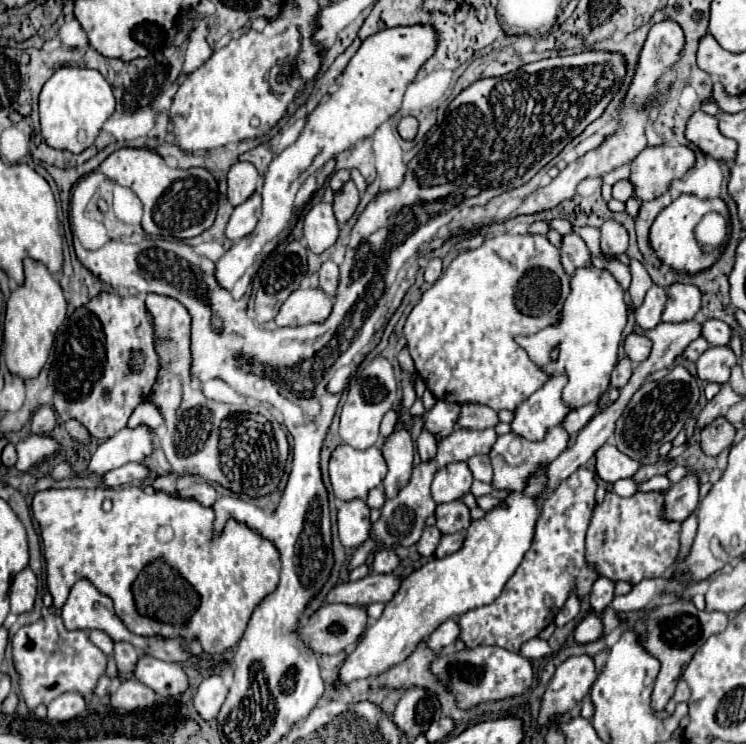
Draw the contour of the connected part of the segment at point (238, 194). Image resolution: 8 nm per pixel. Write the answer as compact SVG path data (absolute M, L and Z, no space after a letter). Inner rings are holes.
M234 162L228 172L228 200L232 206L242 204L256 190L258 172L252 162Z

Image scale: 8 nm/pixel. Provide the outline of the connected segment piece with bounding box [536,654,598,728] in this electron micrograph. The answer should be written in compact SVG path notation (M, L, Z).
M570 656L568 660L564 660L544 696L542 696L542 704L540 704L540 714L538 714L538 726L540 728L552 728L554 726L554 716L564 714L568 710L572 710L578 702L582 702L582 698L590 692L590 686L596 680L596 668L594 668L594 660L590 656Z

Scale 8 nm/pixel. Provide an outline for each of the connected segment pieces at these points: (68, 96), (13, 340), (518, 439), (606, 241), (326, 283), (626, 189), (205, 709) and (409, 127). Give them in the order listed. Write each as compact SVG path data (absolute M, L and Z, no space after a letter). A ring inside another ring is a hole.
M62 66L40 92L40 126L48 146L80 154L98 136L102 124L114 114L114 94L98 70Z
M24 258L24 284L18 286L6 306L4 320L4 358L12 374L28 380L42 370L54 342L54 334L66 316L66 298L62 286L52 278L48 268L32 258Z
M562 426L550 428L546 432L544 440L538 440L538 442L524 440L522 436L514 434L514 432L498 436L498 440L494 442L494 446L488 454L492 460L492 468L494 468L492 484L502 490L522 490L526 486L528 476L534 474L542 464L550 464L566 446L568 446L568 432Z
M606 220L600 228L602 236L600 236L600 248L604 254L616 256L616 254L624 254L628 248L628 232L626 228L616 222L616 220Z
M330 260L324 262L320 266L320 270L318 270L318 278L320 278L320 288L326 294L334 296L334 288L338 286L338 266L334 262L330 262Z
M620 180L620 182L616 182L616 184L614 184L612 196L614 196L616 200L626 202L628 198L632 198L632 196L634 196L634 186L632 186L628 180Z
M212 674L198 686L198 692L192 702L204 720L212 720L220 712L224 700L226 700L226 694L228 694L228 688L226 688L222 676Z
M404 116L398 124L398 134L404 138L404 140L412 140L416 136L416 130L418 130L418 120L412 118L412 116Z

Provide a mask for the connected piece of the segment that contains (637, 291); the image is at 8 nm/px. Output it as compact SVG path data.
M638 260L630 262L630 272L632 272L632 284L630 284L628 292L630 292L632 304L638 306L638 304L642 304L642 296L646 294L646 290L652 286L652 278L646 272L646 268L642 266L642 262L638 262Z

